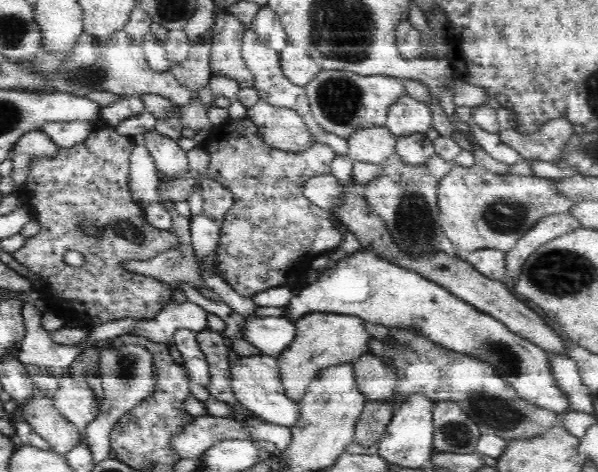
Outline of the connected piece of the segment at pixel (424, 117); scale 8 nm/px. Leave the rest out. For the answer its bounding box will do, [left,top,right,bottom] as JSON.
[385,94,433,137]

